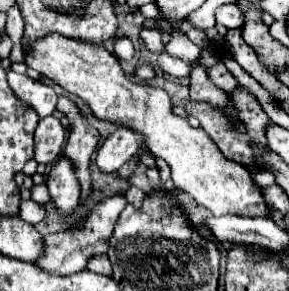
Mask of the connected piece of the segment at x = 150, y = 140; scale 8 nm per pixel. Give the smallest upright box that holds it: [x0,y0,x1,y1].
[25,35,271,217]

